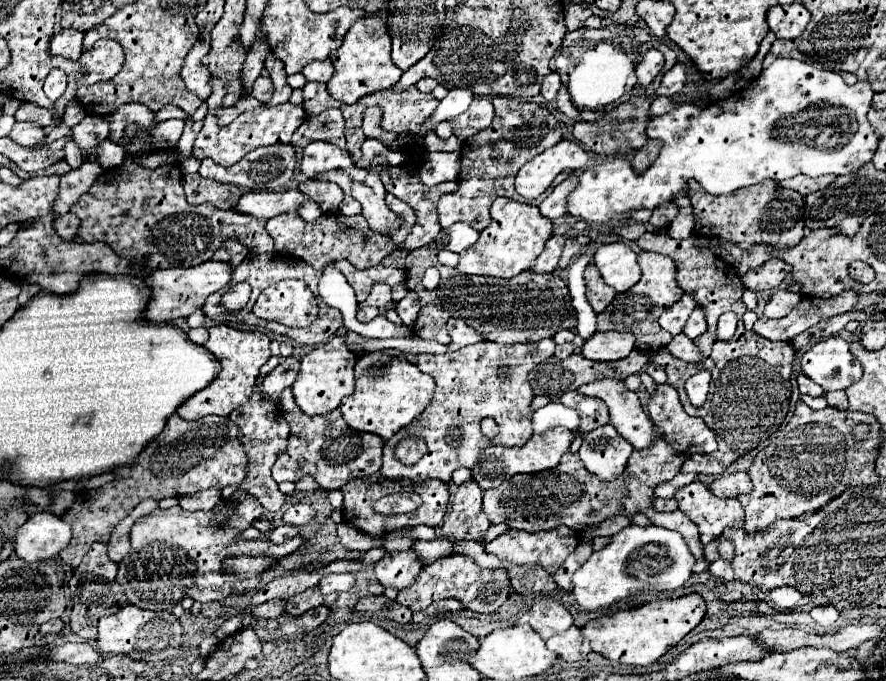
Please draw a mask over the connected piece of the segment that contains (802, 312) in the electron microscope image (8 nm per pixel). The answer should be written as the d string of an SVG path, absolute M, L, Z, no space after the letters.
M793 283L789 287L789 291L795 291L801 295L801 301L797 303L797 307L781 319L759 317L753 325L753 331L757 335L761 335L769 341L791 341L793 337L797 337L805 329L813 327L821 319L853 311L855 303L857 303L857 293L853 289L847 289L845 293L831 297L831 299L819 299L819 297L803 295L801 285L797 285L797 283Z

